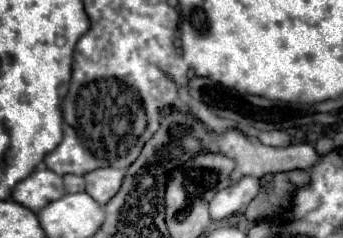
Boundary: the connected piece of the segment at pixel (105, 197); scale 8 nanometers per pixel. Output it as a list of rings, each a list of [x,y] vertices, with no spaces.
[[[99,168],[97,172],[89,172],[89,176],[85,176],[87,194],[101,206],[105,206],[119,192],[123,178],[125,170],[117,168]]]

